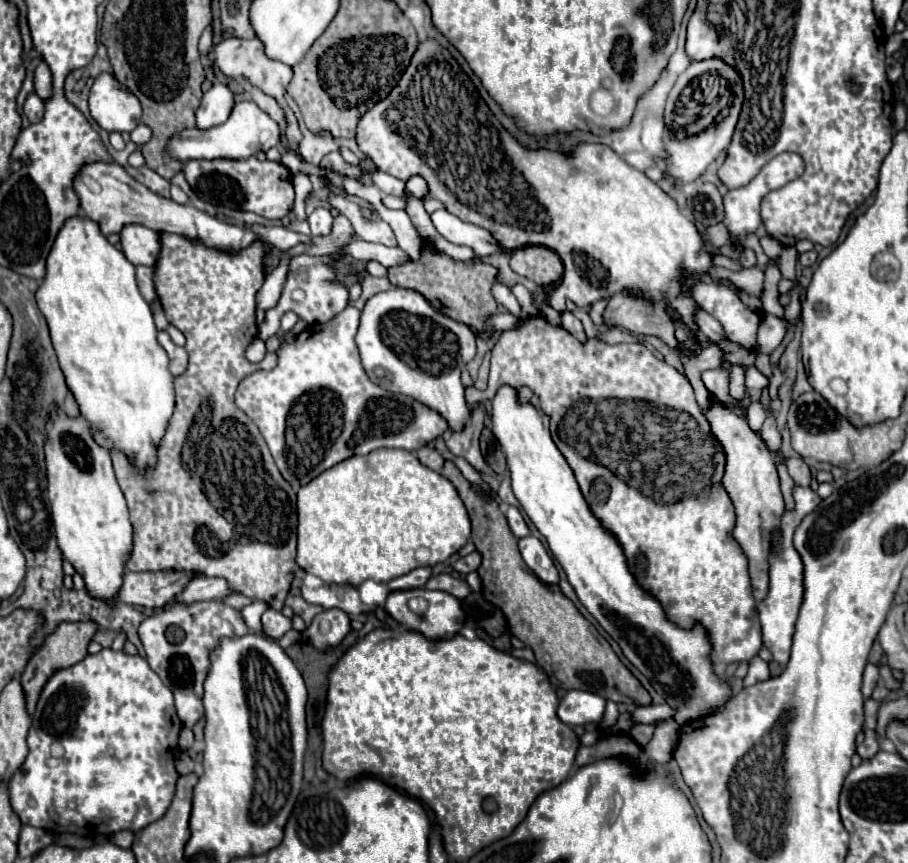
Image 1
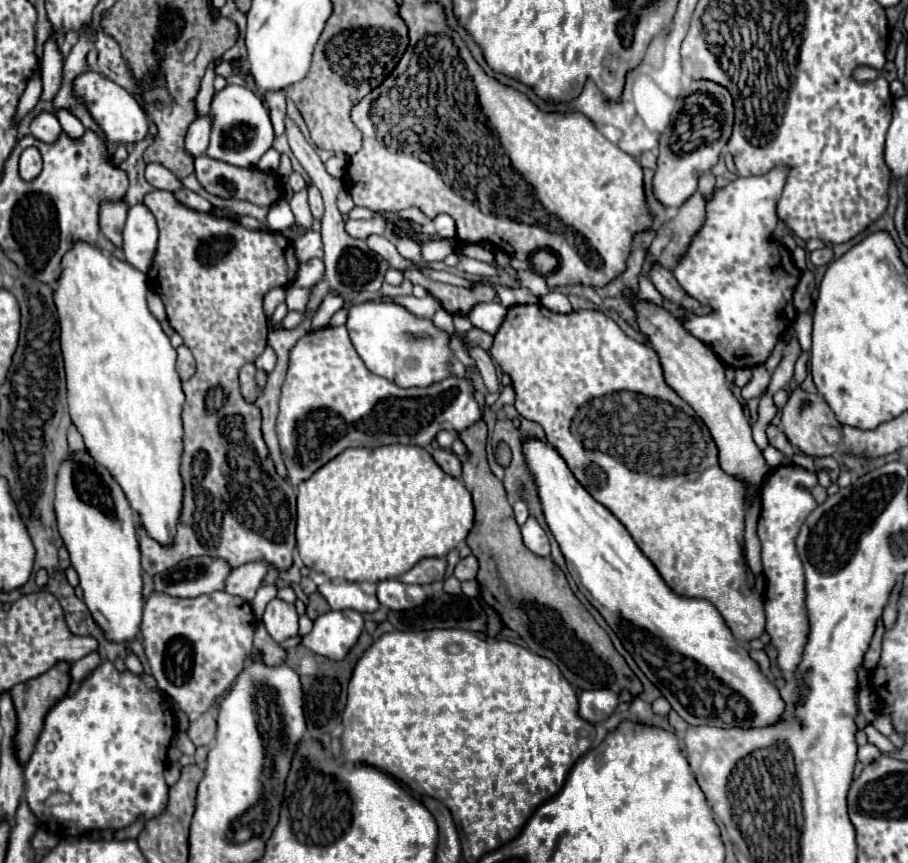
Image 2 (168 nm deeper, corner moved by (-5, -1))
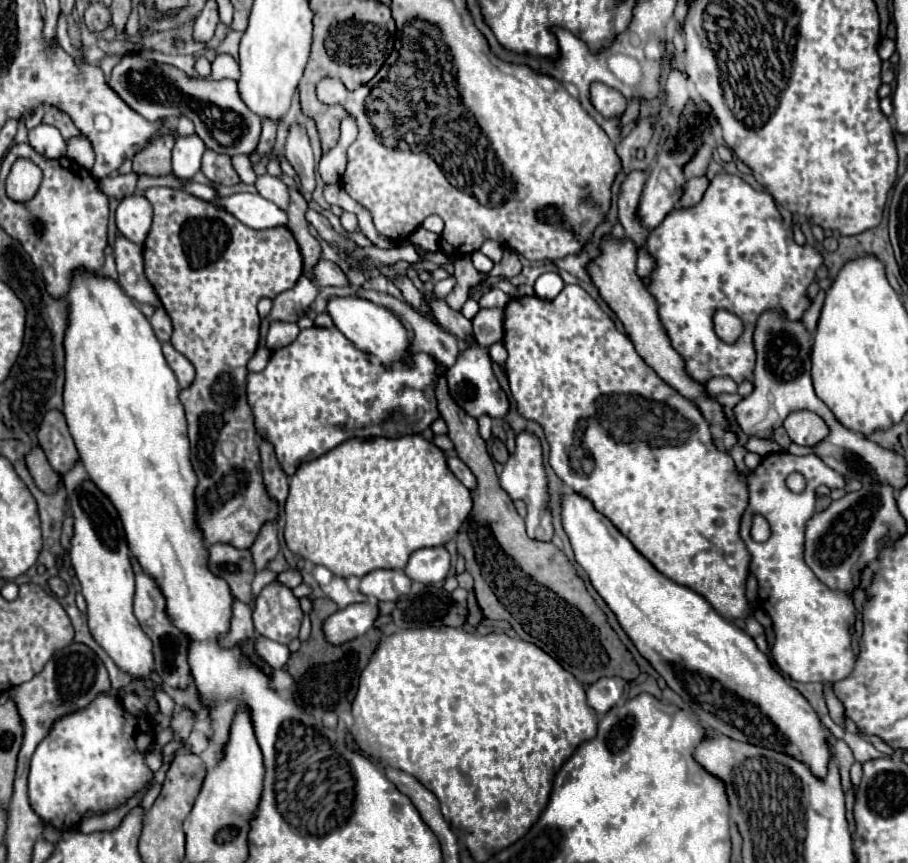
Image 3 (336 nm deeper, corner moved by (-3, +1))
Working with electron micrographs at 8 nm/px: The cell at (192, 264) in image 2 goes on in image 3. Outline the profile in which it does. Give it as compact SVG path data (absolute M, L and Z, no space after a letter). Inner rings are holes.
M151 187L145 191L145 197L155 209L153 225L143 245L145 275L173 321L171 345L197 369L193 383L183 389L179 397L189 425L191 465L199 479L195 487L195 523L205 545L225 543L235 549L249 549L255 543L259 529L265 523L277 523L281 517L279 503L263 485L259 469L259 435L255 429L255 417L245 399L247 361L255 355L261 337L257 303L263 297L277 297L279 293L291 289L303 275L303 257L293 233L287 227L263 231L251 229L227 211L221 211L209 201L197 199L183 189Z

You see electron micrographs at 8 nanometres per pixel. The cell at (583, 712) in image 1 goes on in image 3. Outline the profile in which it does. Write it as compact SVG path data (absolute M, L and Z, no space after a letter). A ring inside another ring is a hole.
M601 677L597 683L587 687L587 703L599 715L605 715L623 695L625 681L619 677Z

